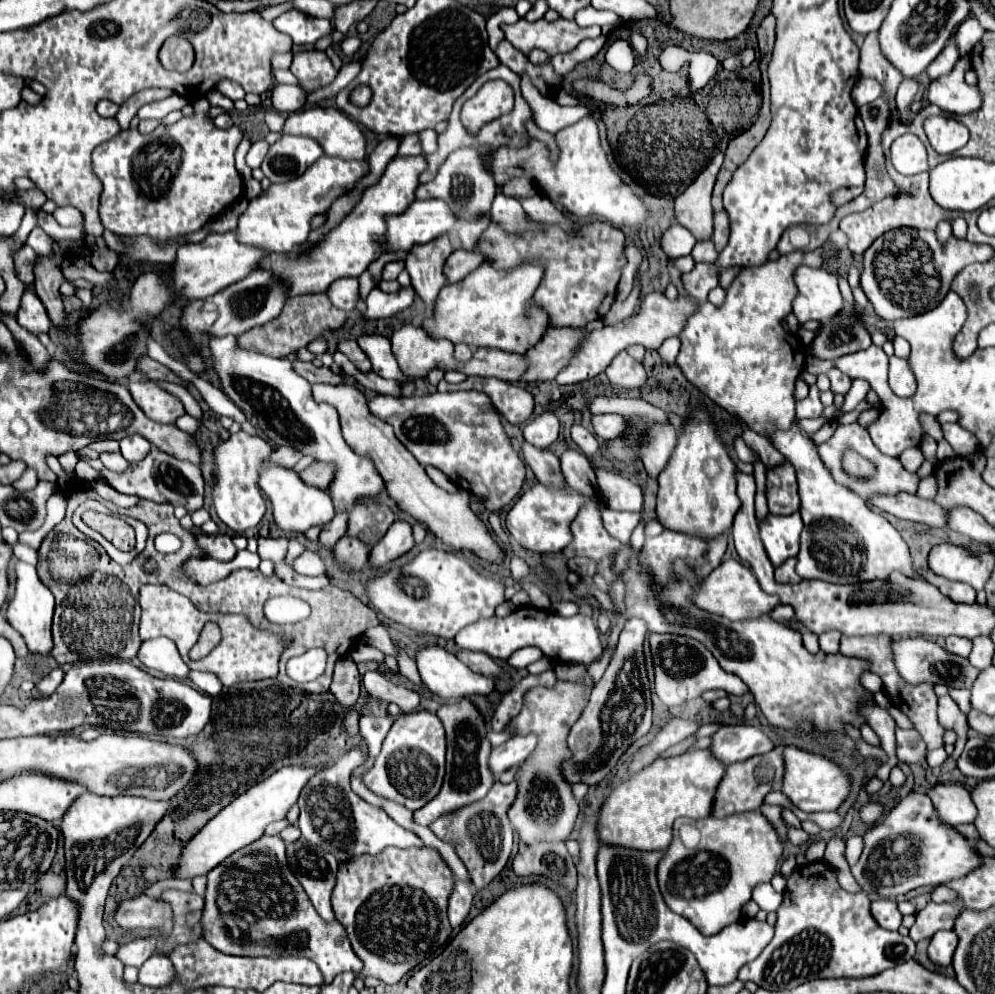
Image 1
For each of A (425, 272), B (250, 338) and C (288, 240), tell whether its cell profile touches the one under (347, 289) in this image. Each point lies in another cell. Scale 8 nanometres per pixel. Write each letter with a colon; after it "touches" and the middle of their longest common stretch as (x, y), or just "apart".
A: apart
B: touches (336, 306)
C: apart

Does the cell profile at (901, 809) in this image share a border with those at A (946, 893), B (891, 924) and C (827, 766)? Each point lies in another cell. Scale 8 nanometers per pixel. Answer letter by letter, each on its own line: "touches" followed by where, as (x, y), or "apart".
A: touches (938, 884)
B: touches (888, 898)
C: apart

